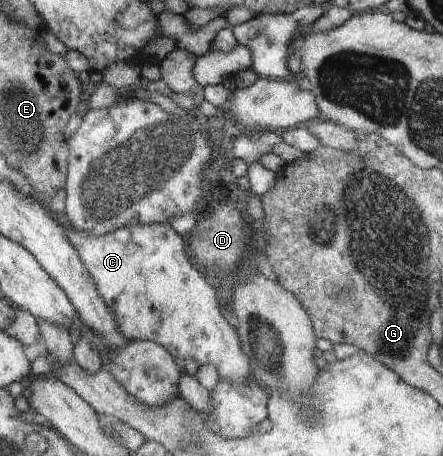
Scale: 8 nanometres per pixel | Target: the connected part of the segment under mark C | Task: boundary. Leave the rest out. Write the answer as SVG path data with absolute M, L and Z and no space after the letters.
M65 219L58 220L62 224L63 232L66 239L72 244L72 247L78 252L79 258L86 266L87 272L92 276L98 293L102 296L102 299L107 303L108 309L115 317L115 322L119 327L119 330L127 337L128 341L135 342L136 340L150 340L162 347L166 348L166 351L173 357L183 357L194 359L197 365L200 367L207 363L212 363L216 367L220 378L228 378L229 380L236 380L239 382L244 378L250 376L251 366L249 365L249 359L241 348L239 340L239 334L236 329L230 325L230 323L222 316L217 294L215 293L215 284L208 279L196 265L190 259L188 255L188 249L186 248L186 241L182 239L175 229L169 223L166 224L136 224L133 226L126 226L117 229L116 231L104 234L103 236L92 237L83 231L74 230L71 225L68 225Z

